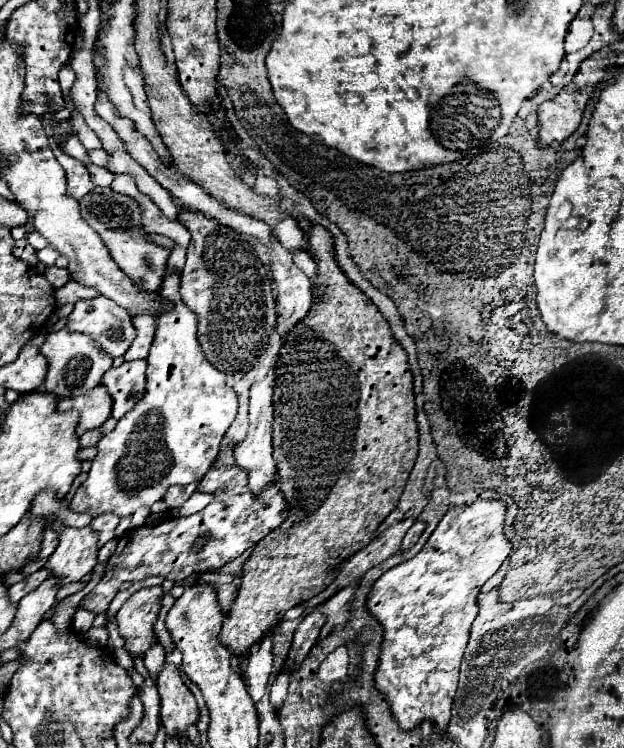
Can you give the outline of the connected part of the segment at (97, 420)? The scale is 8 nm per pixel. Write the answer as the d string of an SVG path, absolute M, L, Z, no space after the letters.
M98 384L92 392L86 392L84 396L62 398L58 402L58 410L78 410L80 412L78 436L82 436L86 430L100 428L110 418L112 396L108 396L108 390L102 384Z

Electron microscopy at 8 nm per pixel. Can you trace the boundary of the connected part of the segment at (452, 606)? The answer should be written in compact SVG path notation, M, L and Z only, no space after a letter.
M478 500L468 506L450 508L422 550L414 558L384 572L368 594L366 608L384 628L378 668L374 674L376 688L386 694L392 704L394 718L404 730L412 730L426 718L430 718L442 732L446 730L458 686L462 654L468 644L470 626L478 614L476 596L512 550L510 540L504 536L504 520L506 504L502 500Z

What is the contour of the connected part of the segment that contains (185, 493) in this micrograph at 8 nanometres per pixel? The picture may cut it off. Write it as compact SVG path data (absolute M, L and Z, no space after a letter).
M188 484L188 486L184 486L184 488L180 488L180 486L168 488L168 492L164 494L164 502L168 504L168 508L176 508L176 506L184 504L184 502L192 496L192 492L196 490L196 486L198 486L198 484Z

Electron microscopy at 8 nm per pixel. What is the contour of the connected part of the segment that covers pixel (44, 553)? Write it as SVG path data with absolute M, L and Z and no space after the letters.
M48 526L48 528L44 530L44 540L42 540L42 546L40 546L38 558L48 558L54 550L56 550L56 532Z

